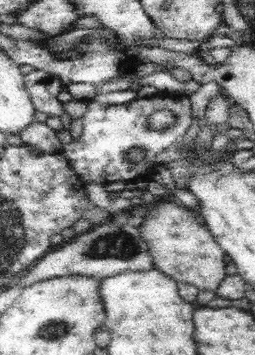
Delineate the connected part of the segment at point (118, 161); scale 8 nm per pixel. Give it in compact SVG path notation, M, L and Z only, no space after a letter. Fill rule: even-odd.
M156 94L150 97L133 99L131 102L103 106L94 99L86 102L87 111L82 116L83 126L81 136L73 138L72 142L63 146L69 166L84 184L111 184L111 182L134 181L136 177L154 173L153 159L157 153L175 144L183 136L193 121L191 102L187 96L171 96ZM157 110L171 110L175 116L173 126L163 130L155 130L149 126L149 116ZM138 147L142 150L139 161L129 161L129 152Z

